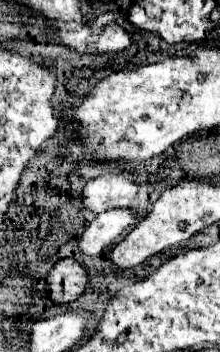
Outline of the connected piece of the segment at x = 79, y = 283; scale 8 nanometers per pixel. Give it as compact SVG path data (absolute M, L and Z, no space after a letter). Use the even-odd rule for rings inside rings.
M62 258L48 274L48 292L54 304L74 302L86 290L88 270L74 258Z

